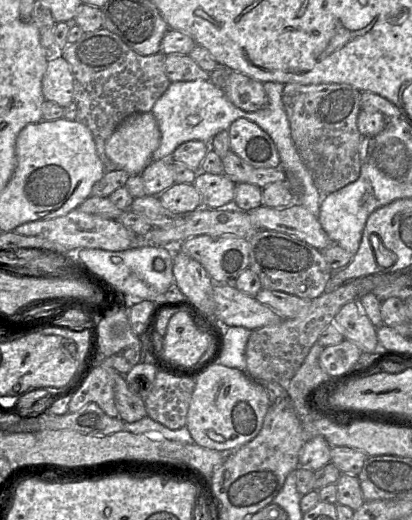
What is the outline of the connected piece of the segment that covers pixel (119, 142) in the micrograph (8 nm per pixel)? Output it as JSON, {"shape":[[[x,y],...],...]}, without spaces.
{"shape":[[[135,113],[124,119],[105,141],[107,157],[119,169],[138,175],[152,161],[161,134],[154,115]]]}

